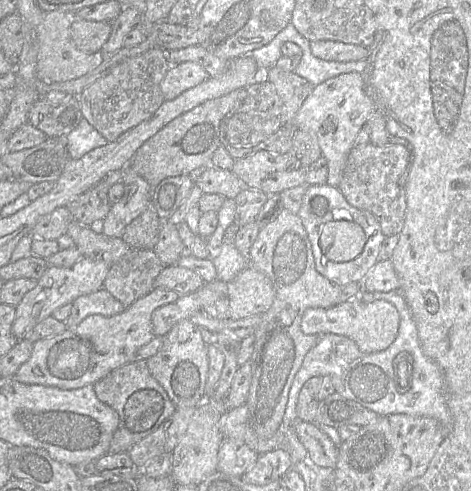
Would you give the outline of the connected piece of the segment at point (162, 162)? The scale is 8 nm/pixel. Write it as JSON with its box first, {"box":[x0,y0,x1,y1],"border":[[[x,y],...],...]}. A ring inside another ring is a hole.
{"box":[127,88,246,191],"border":[[[239,88],[179,115],[145,141],[127,165],[149,183],[152,191],[166,177],[194,176],[210,165],[213,152],[221,145],[221,121],[231,110],[237,109],[245,97],[246,88]]]}

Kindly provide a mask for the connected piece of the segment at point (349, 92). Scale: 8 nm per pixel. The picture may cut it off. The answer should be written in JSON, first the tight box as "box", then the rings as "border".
{"box":[293,72,374,187],"border":[[[358,72],[343,73],[314,86],[304,100],[293,124],[296,129],[312,131],[317,135],[321,154],[327,161],[326,184],[338,187],[353,142],[374,110],[374,103],[363,90],[362,74]]]}

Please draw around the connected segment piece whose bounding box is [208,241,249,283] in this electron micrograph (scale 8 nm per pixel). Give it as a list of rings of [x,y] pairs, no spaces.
[[[223,241],[218,250],[210,251],[208,258],[216,268],[217,279],[227,283],[249,266],[248,259],[238,251],[234,241]]]

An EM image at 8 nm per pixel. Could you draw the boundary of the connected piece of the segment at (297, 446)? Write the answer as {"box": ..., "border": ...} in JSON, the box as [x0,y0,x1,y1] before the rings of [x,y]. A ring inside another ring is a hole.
{"box":[276,290,452,466],"border":[[[362,290],[359,298],[365,303],[375,300],[386,300],[395,306],[399,313],[397,337],[383,351],[363,353],[359,350],[357,344],[346,336],[333,333],[320,335],[318,343],[306,354],[293,380],[283,422],[280,427],[280,431],[284,435],[284,443],[276,449],[284,449],[290,454],[292,466],[298,462],[308,460],[308,451],[300,442],[295,431],[297,421],[301,421],[298,419],[296,406],[303,385],[307,380],[316,376],[329,376],[335,392],[377,413],[380,417],[391,414],[430,417],[436,419],[441,424],[445,430],[445,437],[451,432],[452,415],[446,403],[446,388],[443,372],[434,360],[423,353],[415,321],[400,290],[389,292],[367,292]],[[400,353],[407,353],[406,355],[409,358],[411,380],[409,381],[407,379],[407,386],[402,386],[404,384],[400,383],[397,374],[397,363],[402,357],[402,355],[399,355]]]}

